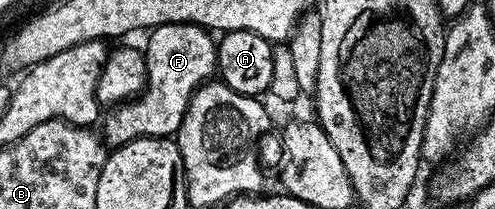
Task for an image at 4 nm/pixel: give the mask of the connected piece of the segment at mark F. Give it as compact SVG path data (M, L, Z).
M166 23L148 35L151 36L145 46L147 85L138 97L112 106L108 115L106 112L101 135L108 148L120 147L134 139L174 136L187 115L187 106L195 90L216 74L216 40L211 40L212 36L198 23Z

